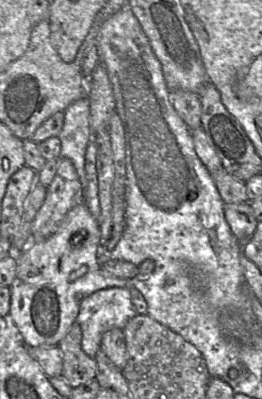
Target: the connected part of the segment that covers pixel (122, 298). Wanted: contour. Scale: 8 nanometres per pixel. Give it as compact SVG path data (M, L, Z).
M127 287L101 289L83 298L76 318L82 331L83 351L95 358L103 334L112 328L123 330L137 314Z

